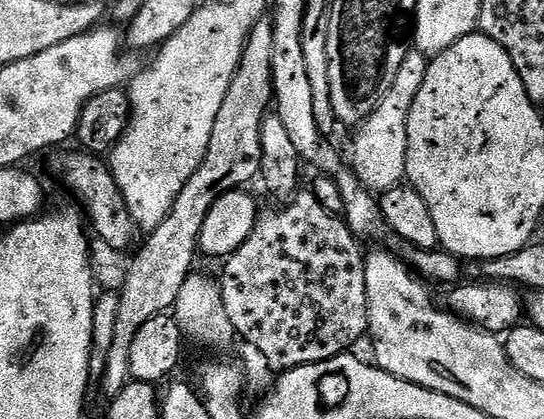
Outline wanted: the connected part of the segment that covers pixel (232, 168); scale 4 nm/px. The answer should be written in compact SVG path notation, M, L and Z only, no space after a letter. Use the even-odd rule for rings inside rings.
M266 17L259 18L246 39L242 60L224 97L216 125L212 127L212 141L204 161L176 197L168 217L164 217L164 221L160 221L160 225L145 236L146 244L131 261L130 268L129 263L125 268L126 280L120 286L116 337L112 337L112 349L106 355L106 375L100 380L100 387L107 391L107 396L118 395L130 379L130 354L136 333L140 333L140 329L144 329L152 317L167 314L170 306L179 302L181 286L188 276L186 267L194 263L200 229L204 225L204 217L208 217L208 209L212 209L212 205L227 189L241 188L249 179L259 178L262 170L260 131L274 98L273 37L273 22Z

